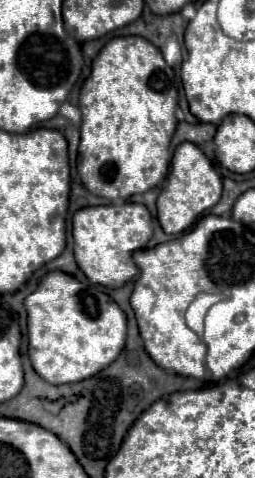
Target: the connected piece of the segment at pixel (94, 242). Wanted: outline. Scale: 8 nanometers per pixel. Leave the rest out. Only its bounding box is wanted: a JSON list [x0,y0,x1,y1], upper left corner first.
[73,203,151,287]

